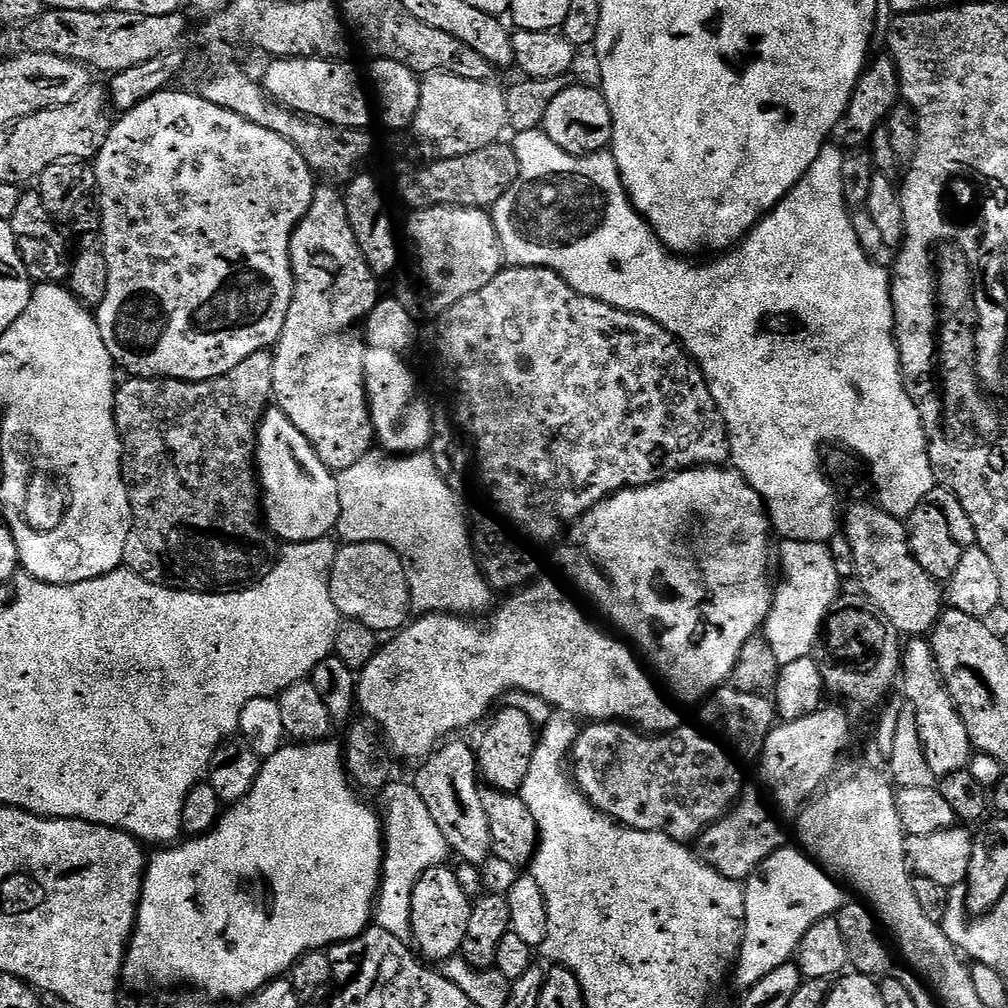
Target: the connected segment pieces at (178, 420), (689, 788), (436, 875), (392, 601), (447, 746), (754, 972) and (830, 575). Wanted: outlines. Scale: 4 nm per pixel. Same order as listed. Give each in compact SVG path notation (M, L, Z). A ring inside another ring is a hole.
M265 350L250 354L250 358L246 358L246 362L238 362L238 366L234 366L234 370L230 370L225 376L218 378L210 378L209 380L165 380L163 378L128 378L128 381L121 383L116 390L116 428L120 432L120 447L124 450L124 459L120 465L120 473L124 475L124 485L128 491L130 498L130 506L132 507L132 529L130 530L130 538L126 538L126 550L124 551L124 564L134 574L138 574L142 578L146 578L146 582L154 582L161 584L163 588L181 588L184 592L238 592L241 588L251 588L253 584L257 584L266 573L272 569L272 565L278 559L278 541L271 532L268 531L267 523L262 522L262 493L260 490L260 482L256 470L256 432L260 429L260 420L264 413L268 411L273 403L274 397L272 387L274 386L274 358L272 352Z
M721 686L707 697L699 705L696 717L692 721L681 723L679 728L672 732L663 734L645 734L637 730L633 725L615 720L601 720L599 722L588 722L581 727L578 738L572 747L570 757L570 775L576 782L586 799L592 803L599 812L605 812L611 820L618 824L625 824L628 828L642 830L643 832L661 832L670 838L674 838L680 844L691 845L699 836L704 833L710 825L718 822L726 813L732 811L737 800L740 799L741 792L744 791L750 780L750 773L755 769L760 753L764 750L764 743L770 734L770 730L776 727L778 723L778 709L768 696L759 696L758 694L746 694L742 690L731 686Z
M451 867L431 868L422 874L422 878L418 878L410 902L410 918L412 940L425 961L443 962L461 951L473 905Z
M362 542L337 547L328 585L341 617L362 622L377 634L395 634L409 623L413 606L404 560L390 546Z
M452 738L441 743L435 753L419 765L414 779L414 787L426 802L426 810L430 810L430 818L434 818L438 830L442 830L442 838L446 838L449 849L456 852L461 861L484 866L490 860L492 843L490 842L490 822L486 822L486 809L482 807L482 780L477 773L477 753L473 745L468 745L464 738Z
M785 846L770 854L744 884L744 940L734 965L734 980L736 976L740 990L753 988L770 970L789 963L806 930L814 922L835 916L846 902L841 885L811 855L792 847Z
M784 540L781 545L778 548L778 564L784 567L784 581L781 584L779 581L775 589L772 610L762 634L770 646L774 646L774 654L778 654L778 662L783 666L815 653L816 644L818 648L822 640L822 629L828 613L841 595L842 577L838 574L828 544Z

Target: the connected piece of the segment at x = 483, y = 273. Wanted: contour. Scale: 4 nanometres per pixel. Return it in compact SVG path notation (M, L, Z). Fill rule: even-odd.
M434 206L421 208L411 213L408 220L408 240L406 236L406 264L408 269L400 276L398 299L413 313L425 312L428 318L435 318L449 312L454 302L462 302L474 290L482 290L506 267L504 246L496 229L496 221L491 211L483 208L455 208L454 206Z

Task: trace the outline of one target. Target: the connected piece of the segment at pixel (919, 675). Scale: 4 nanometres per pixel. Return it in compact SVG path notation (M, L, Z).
M912 638L907 641L902 652L902 684L903 680L903 695L917 707L917 724L925 746L926 761L930 762L934 774L937 778L943 778L955 771L967 769L974 755L972 739L944 679L940 677L936 655L927 639Z

